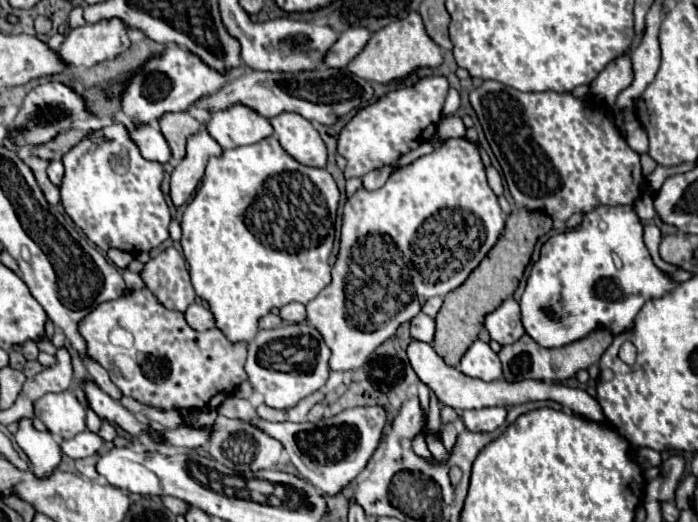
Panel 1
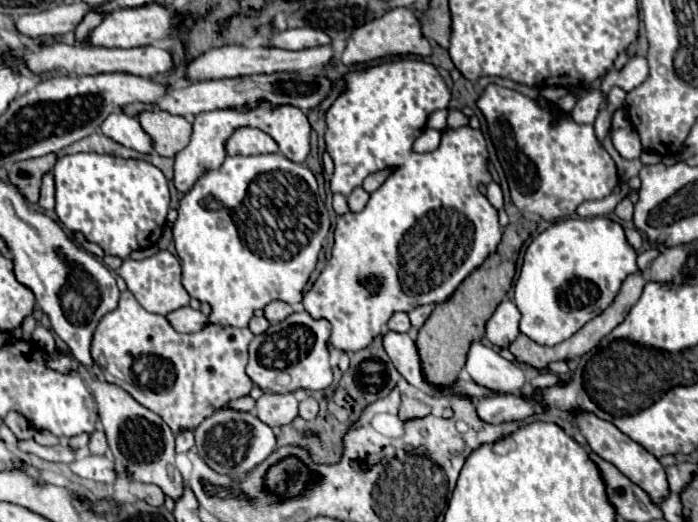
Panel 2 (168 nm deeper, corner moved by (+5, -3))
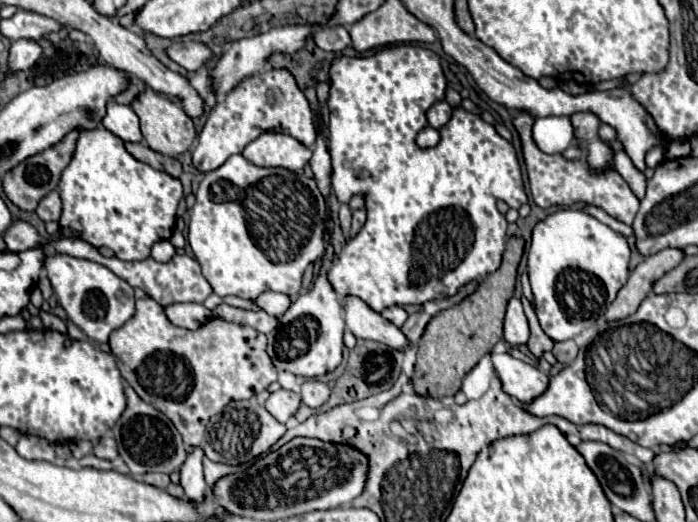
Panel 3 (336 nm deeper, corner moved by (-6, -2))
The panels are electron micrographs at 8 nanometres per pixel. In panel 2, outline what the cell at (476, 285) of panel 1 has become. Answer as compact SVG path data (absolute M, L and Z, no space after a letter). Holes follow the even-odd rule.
M524 222L508 224L504 228L498 250L492 256L488 256L488 260L484 260L484 264L480 268L476 268L476 272L472 272L472 276L468 276L468 280L464 280L464 284L460 284L460 288L454 292L452 300L438 304L432 310L426 324L420 328L416 346L420 352L420 364L424 368L424 378L432 386L450 388L458 380L458 374L464 368L470 344L484 336L484 326L486 326L488 318L492 316L492 312L504 300L508 288L512 286L516 258L518 258L520 246L528 238L528 234L530 234L530 224L524 224Z

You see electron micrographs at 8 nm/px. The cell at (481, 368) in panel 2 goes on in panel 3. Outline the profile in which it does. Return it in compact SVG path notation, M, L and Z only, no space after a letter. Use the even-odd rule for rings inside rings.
M489 353L489 359L501 381L501 389L513 399L529 403L547 389L549 375L541 373L529 363L515 359L509 353Z

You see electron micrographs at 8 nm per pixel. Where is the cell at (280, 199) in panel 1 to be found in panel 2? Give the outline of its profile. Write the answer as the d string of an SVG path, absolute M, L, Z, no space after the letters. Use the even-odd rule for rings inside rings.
M260 154L260 156L226 156L224 164L218 170L212 170L208 174L204 174L180 200L178 206L178 218L174 222L174 244L176 244L176 252L182 260L182 284L186 288L186 292L196 298L196 300L206 300L212 306L210 312L210 322L212 324L222 324L222 326L236 326L236 328L246 328L254 310L264 308L268 302L272 300L282 300L288 304L300 304L302 302L302 290L312 274L312 270L316 268L316 260L322 248L322 242L326 238L330 230L330 218L328 218L328 210L324 206L324 202L320 200L318 194L318 184L314 174L310 172L310 168L296 164L292 160L288 160L282 154Z

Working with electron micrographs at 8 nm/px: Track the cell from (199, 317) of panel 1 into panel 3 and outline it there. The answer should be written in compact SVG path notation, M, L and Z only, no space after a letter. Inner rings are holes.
M175 303L165 307L165 315L173 325L183 329L199 329L213 317L211 311L199 303Z

